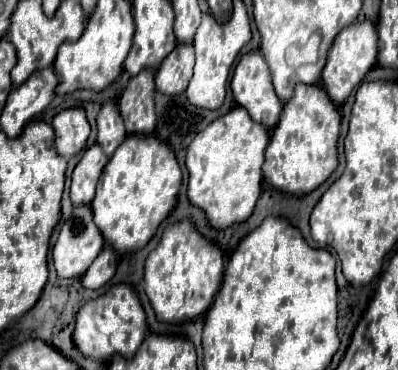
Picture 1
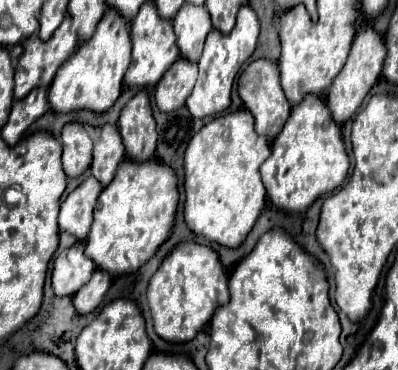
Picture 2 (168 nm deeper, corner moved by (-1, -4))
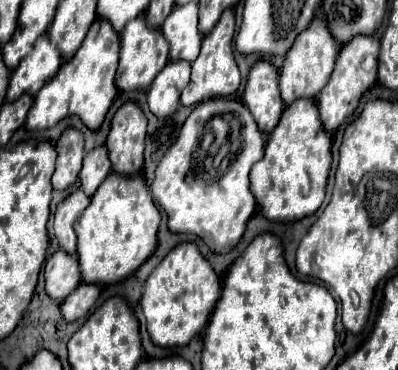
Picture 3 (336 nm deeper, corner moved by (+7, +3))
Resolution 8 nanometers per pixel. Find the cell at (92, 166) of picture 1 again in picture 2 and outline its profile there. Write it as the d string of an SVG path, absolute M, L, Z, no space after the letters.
M88 176L60 206L58 224L60 230L66 230L74 234L78 240L84 240L90 232L92 224L92 210L96 206L96 200L102 192L102 184L94 180L94 176Z

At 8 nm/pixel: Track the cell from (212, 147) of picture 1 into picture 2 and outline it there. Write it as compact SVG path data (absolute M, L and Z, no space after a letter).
M238 110L208 122L190 140L184 154L184 218L188 228L222 246L240 246L266 206L266 188L258 168L268 156L268 140L256 134L254 116L248 110Z

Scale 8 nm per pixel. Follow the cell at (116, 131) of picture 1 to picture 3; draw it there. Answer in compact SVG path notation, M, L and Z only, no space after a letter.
M98 147L90 153L86 153L84 167L80 171L80 187L84 189L84 193L88 193L88 197L92 197L96 193L96 189L100 187L100 183L110 175L110 171L112 171L112 167L110 167L106 147Z

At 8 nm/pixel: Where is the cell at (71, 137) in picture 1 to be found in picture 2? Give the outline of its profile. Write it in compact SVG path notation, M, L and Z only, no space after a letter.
M70 122L62 130L62 164L66 176L80 176L92 162L92 142L84 126Z

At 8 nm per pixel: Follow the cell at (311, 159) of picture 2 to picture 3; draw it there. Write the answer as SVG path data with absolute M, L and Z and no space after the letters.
M314 99L294 101L272 131L264 157L250 171L250 191L258 211L270 221L298 221L312 215L324 201L330 163L330 137L320 123Z

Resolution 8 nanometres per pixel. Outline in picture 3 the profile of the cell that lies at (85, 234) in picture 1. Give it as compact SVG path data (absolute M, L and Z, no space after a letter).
M56 251L44 265L44 277L46 277L46 295L52 301L62 303L82 281L78 259L64 251Z

